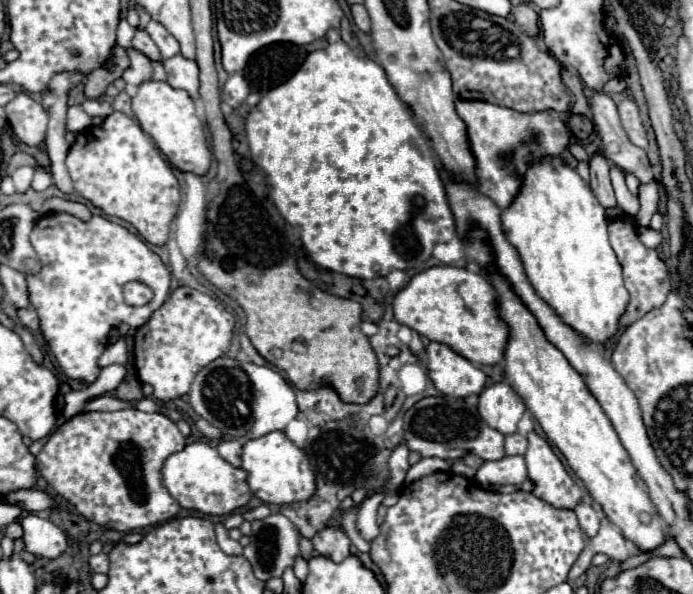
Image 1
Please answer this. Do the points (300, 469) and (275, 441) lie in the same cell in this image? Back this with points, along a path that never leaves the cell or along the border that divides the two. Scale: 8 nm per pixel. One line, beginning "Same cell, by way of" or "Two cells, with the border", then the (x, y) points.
Same cell, by way of (304, 460), (280, 454), (270, 446)

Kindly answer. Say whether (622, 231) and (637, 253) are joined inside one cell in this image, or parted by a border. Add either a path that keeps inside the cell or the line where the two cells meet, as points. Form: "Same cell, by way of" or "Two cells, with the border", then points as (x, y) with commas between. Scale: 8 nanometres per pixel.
Same cell, by way of (625, 243)

